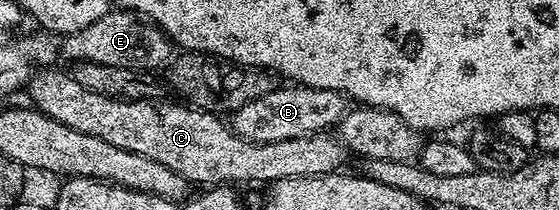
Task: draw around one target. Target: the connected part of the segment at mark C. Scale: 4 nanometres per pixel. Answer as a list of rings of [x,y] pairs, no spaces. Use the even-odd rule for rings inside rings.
[[[58,67],[45,68],[36,71],[32,75],[26,89],[26,95],[31,95],[30,103],[38,111],[43,112],[49,118],[61,122],[78,132],[84,132],[90,136],[101,138],[113,146],[119,146],[121,150],[127,150],[133,154],[139,154],[145,158],[151,158],[153,162],[159,162],[161,166],[173,170],[184,176],[192,185],[199,186],[240,186],[239,184],[264,184],[270,185],[277,180],[289,178],[301,178],[302,176],[328,176],[338,173],[343,167],[343,159],[348,158],[346,147],[339,143],[338,139],[330,135],[302,136],[285,142],[273,142],[272,144],[254,144],[248,140],[242,140],[235,132],[232,132],[226,123],[223,124],[218,115],[213,112],[200,112],[197,108],[184,106],[182,103],[154,104],[151,98],[122,99],[112,98],[108,95],[95,93],[91,89],[81,86],[74,80],[72,73],[60,70]]]

